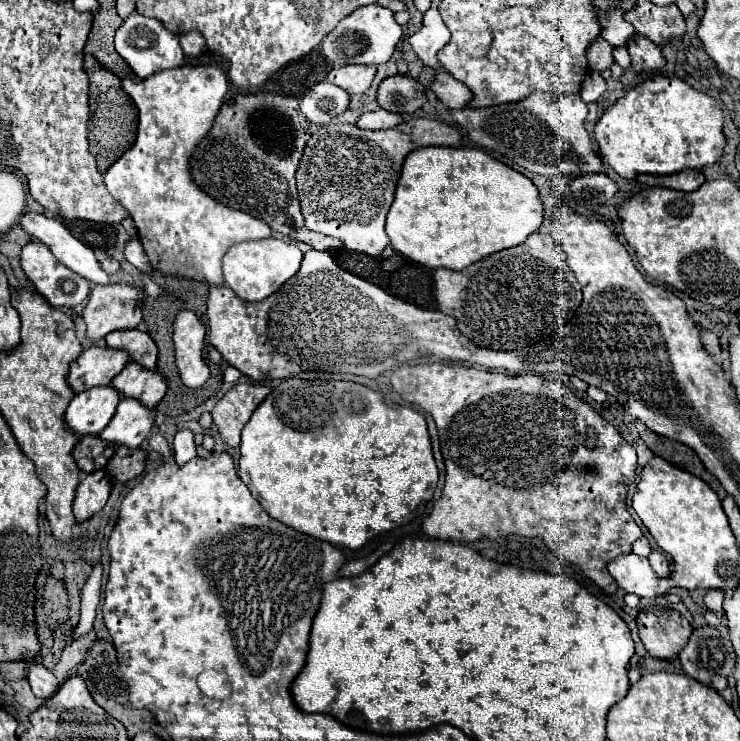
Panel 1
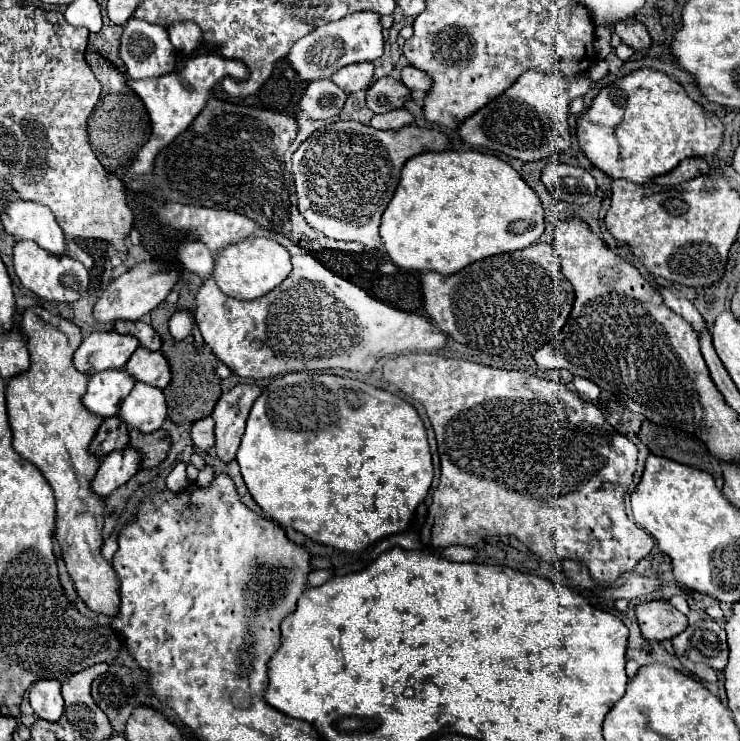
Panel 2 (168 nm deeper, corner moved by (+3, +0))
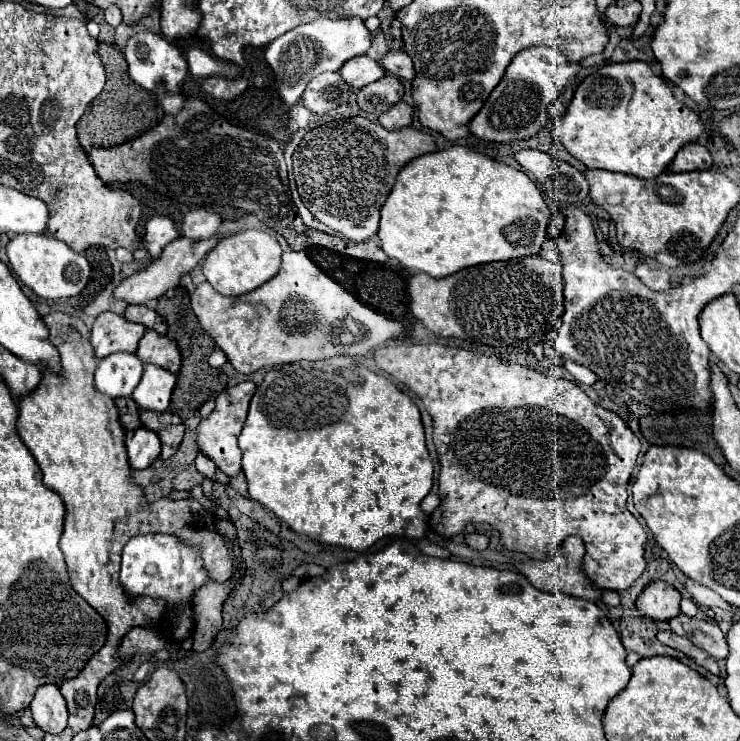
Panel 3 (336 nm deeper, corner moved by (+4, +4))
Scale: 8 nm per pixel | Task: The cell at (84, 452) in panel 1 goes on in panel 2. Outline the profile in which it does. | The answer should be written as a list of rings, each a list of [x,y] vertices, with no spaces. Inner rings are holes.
[[[107,417],[99,427],[93,443],[91,453],[97,457],[105,457],[115,449],[125,449],[129,445],[129,429],[121,423],[119,417]]]

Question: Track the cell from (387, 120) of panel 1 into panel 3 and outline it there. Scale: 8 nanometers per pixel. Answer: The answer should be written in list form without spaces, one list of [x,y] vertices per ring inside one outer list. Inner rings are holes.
[[[398,101],[396,105],[392,105],[388,111],[384,111],[378,119],[378,123],[388,129],[388,131],[394,131],[394,129],[402,129],[402,127],[408,127],[412,123],[412,115],[414,115],[414,109],[404,103],[404,101]]]

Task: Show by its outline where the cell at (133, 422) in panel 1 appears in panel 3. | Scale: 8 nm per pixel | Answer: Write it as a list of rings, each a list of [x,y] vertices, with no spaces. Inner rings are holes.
[[[144,365],[144,375],[132,393],[134,403],[140,409],[164,413],[170,405],[170,395],[176,383],[176,375],[156,365]]]

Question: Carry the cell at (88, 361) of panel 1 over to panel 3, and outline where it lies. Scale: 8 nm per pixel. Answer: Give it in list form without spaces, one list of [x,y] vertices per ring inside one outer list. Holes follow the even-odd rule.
[[[106,311],[96,317],[92,327],[90,343],[94,347],[94,357],[104,359],[112,353],[134,353],[144,333],[144,325],[124,321],[124,317]]]

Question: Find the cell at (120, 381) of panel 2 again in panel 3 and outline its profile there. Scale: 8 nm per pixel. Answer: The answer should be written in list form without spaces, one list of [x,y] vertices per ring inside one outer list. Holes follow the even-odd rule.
[[[114,353],[112,357],[104,357],[104,361],[98,363],[94,387],[112,399],[130,397],[140,383],[142,371],[142,361],[132,353]]]

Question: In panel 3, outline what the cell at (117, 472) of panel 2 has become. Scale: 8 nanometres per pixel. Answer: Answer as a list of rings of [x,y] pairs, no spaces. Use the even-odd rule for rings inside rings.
[[[134,429],[126,433],[126,451],[132,469],[146,469],[160,455],[160,439],[150,429]]]

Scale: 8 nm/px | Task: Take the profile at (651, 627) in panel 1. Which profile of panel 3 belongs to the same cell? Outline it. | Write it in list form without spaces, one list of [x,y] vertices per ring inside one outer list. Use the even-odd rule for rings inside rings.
[[[654,581],[636,599],[636,609],[654,621],[670,621],[680,613],[680,599],[670,583]]]

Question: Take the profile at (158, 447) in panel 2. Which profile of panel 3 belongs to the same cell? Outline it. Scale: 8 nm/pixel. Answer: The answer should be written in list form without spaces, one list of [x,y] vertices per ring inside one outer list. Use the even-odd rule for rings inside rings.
[[[140,411],[140,421],[146,429],[154,431],[162,441],[162,453],[158,459],[166,461],[170,455],[174,455],[180,447],[180,441],[184,437],[184,425],[180,417],[174,417],[172,413],[148,413]]]

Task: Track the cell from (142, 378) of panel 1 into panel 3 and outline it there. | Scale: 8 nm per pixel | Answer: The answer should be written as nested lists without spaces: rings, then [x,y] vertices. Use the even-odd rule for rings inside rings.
[[[146,331],[146,335],[142,337],[136,357],[142,363],[160,365],[162,369],[166,369],[170,373],[178,373],[178,369],[180,369],[180,351],[178,351],[176,343],[170,341],[168,337],[160,337],[158,333],[152,333],[152,331]]]

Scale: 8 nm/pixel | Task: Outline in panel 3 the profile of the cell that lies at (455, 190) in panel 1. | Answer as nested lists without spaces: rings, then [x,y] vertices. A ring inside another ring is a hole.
[[[450,147],[420,155],[402,167],[382,205],[378,237],[384,253],[400,265],[420,269],[432,277],[448,277],[464,267],[536,255],[546,241],[552,217],[554,211],[548,209],[536,183],[530,181],[526,173],[498,163],[470,147]]]

